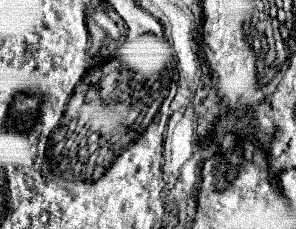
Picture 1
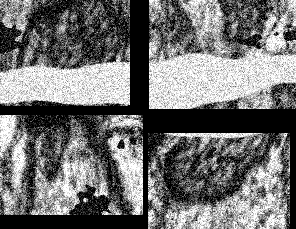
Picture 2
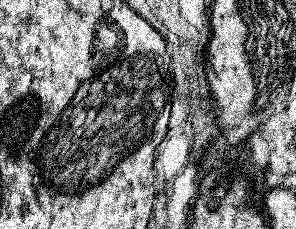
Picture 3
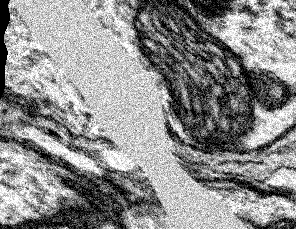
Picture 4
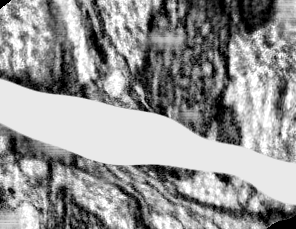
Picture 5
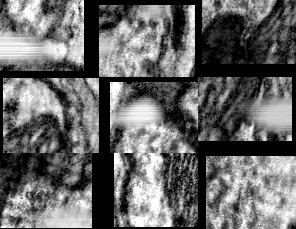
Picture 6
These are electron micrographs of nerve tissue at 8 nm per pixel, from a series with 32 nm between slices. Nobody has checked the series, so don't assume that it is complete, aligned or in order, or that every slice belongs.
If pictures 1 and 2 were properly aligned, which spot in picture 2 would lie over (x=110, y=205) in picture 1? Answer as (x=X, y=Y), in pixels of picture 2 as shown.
(x=235, y=225)

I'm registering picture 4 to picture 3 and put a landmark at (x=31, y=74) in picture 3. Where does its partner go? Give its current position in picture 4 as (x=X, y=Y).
(x=257, y=7)

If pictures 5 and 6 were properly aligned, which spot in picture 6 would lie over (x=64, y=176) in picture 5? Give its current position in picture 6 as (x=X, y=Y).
(x=33, y=24)

